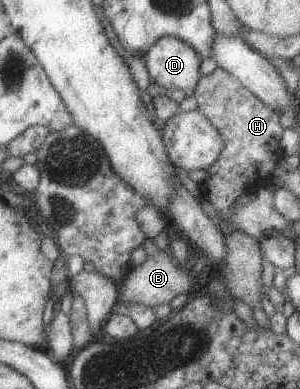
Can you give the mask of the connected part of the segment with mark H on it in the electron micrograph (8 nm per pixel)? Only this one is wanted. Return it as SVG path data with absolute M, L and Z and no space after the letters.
M216 67L213 72L199 77L193 95L196 108L219 131L223 148L217 160L206 172L205 194L208 202L217 210L229 209L238 196L255 190L255 186L267 184L268 174L284 161L279 145L281 132L279 115L249 92L235 77Z

